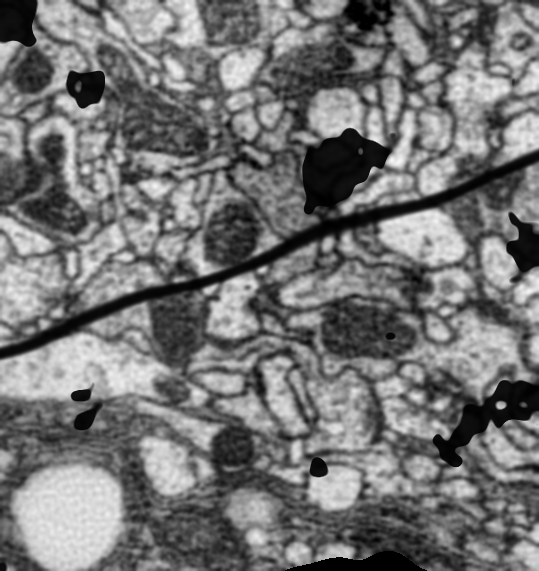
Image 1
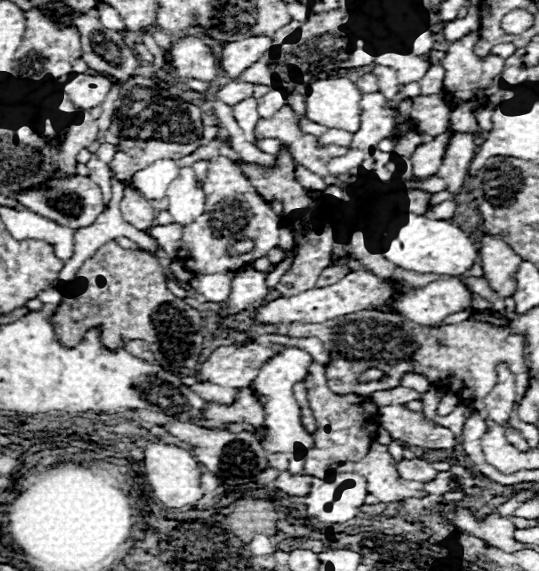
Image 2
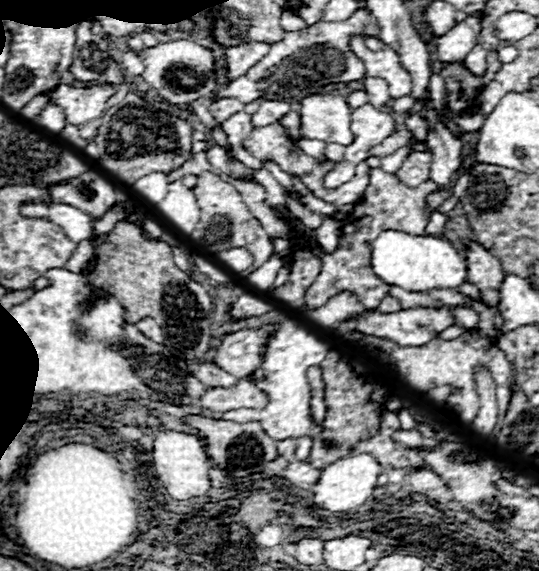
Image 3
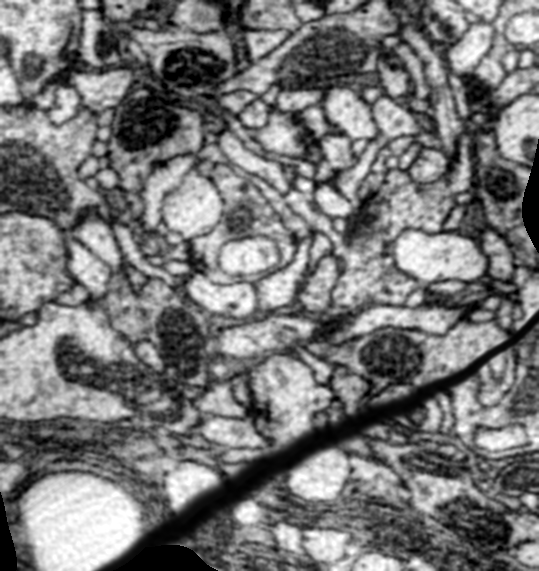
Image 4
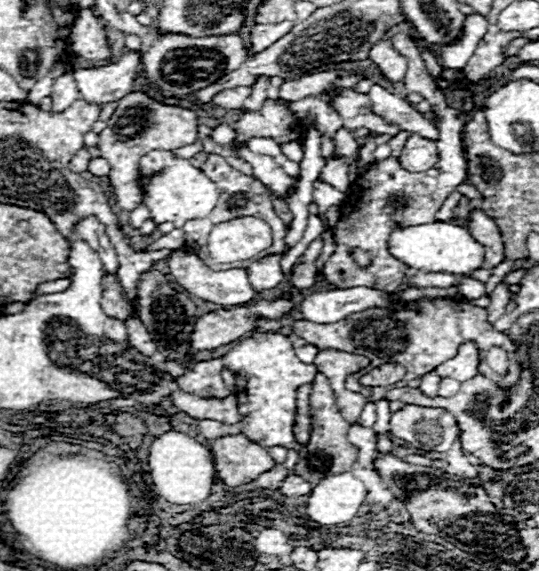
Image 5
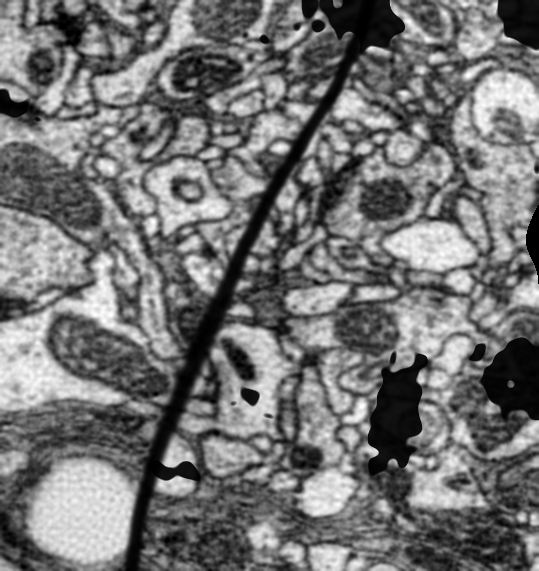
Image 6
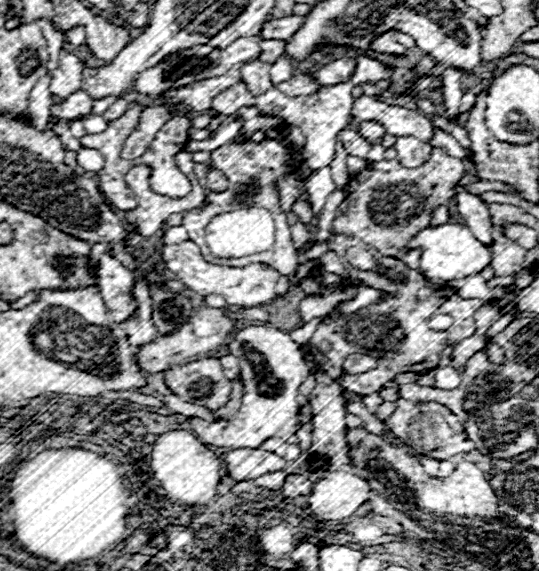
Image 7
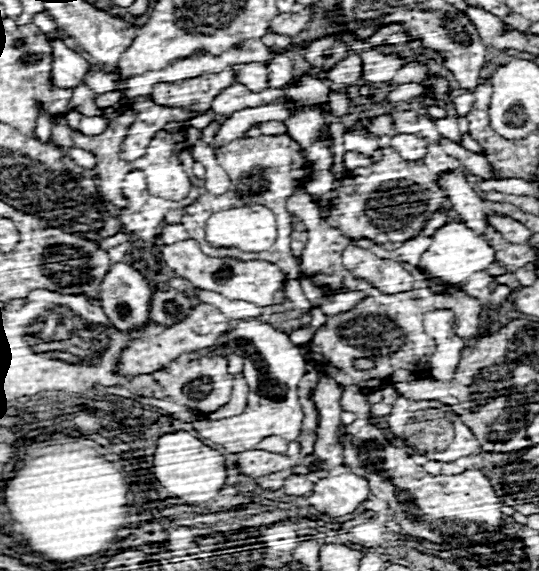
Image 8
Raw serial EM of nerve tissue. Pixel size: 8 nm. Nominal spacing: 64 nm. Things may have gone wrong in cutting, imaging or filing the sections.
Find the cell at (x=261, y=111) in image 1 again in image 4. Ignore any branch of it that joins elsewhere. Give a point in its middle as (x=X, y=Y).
(x=290, y=101)

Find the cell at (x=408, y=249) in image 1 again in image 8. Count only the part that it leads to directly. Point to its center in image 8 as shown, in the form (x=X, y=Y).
(x=456, y=253)

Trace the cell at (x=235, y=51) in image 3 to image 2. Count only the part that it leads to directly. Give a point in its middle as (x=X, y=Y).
(x=237, y=56)

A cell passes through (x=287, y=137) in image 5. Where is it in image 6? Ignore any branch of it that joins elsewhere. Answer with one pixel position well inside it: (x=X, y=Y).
(x=270, y=126)

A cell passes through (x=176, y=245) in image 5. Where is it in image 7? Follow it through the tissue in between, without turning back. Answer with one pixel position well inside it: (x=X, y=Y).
(x=174, y=235)

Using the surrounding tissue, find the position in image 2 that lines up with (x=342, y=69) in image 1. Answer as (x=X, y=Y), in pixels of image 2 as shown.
(x=340, y=62)

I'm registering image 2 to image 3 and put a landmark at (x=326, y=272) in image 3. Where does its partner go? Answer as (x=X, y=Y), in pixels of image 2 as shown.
(x=338, y=254)

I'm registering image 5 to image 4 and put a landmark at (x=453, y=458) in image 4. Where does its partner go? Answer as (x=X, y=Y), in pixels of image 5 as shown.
(x=465, y=475)

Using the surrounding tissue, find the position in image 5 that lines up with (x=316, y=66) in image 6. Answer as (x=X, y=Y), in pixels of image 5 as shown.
(x=301, y=60)

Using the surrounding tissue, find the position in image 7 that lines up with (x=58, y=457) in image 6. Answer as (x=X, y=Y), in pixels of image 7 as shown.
(x=43, y=451)

